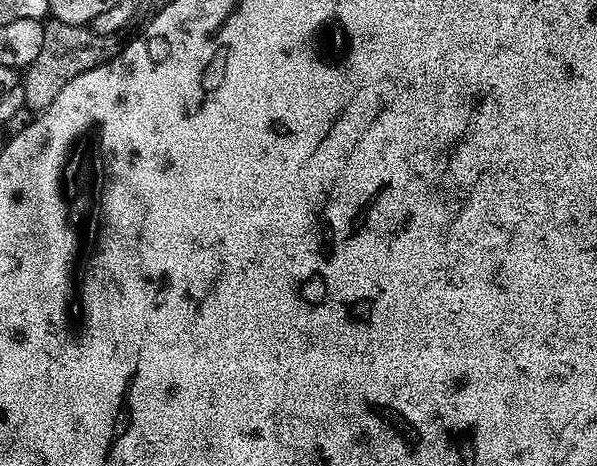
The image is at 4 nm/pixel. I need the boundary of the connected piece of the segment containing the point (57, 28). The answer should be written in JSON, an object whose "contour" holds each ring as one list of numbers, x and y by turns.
{"contour":[[51,20,44,25,43,31,45,40,41,43,41,52,21,78,23,101,34,112,49,108,49,104,57,100,57,92,61,92,61,88,65,88,73,76,81,76,81,72,89,72,102,62,116,58,121,49,118,37,94,34,86,25,74,26,68,22]]}

